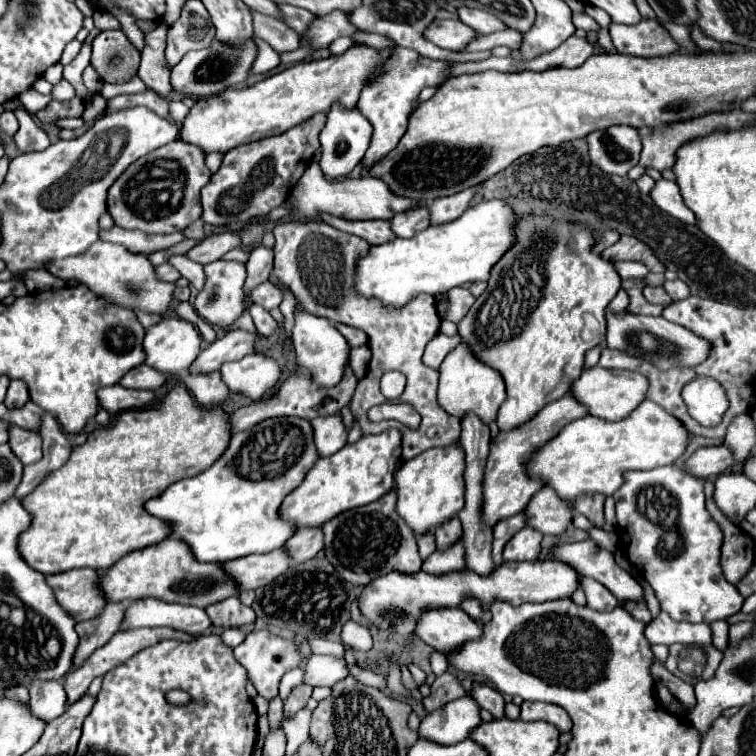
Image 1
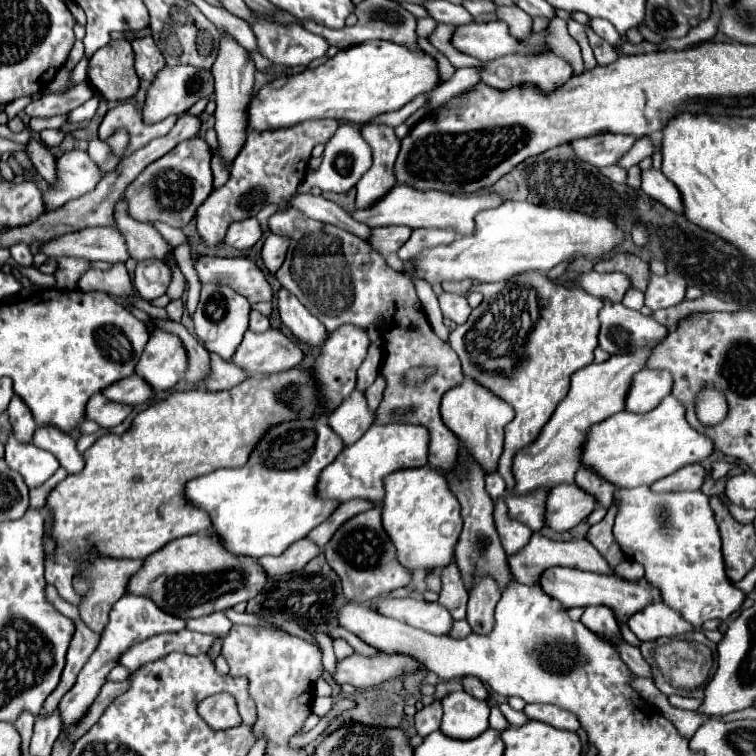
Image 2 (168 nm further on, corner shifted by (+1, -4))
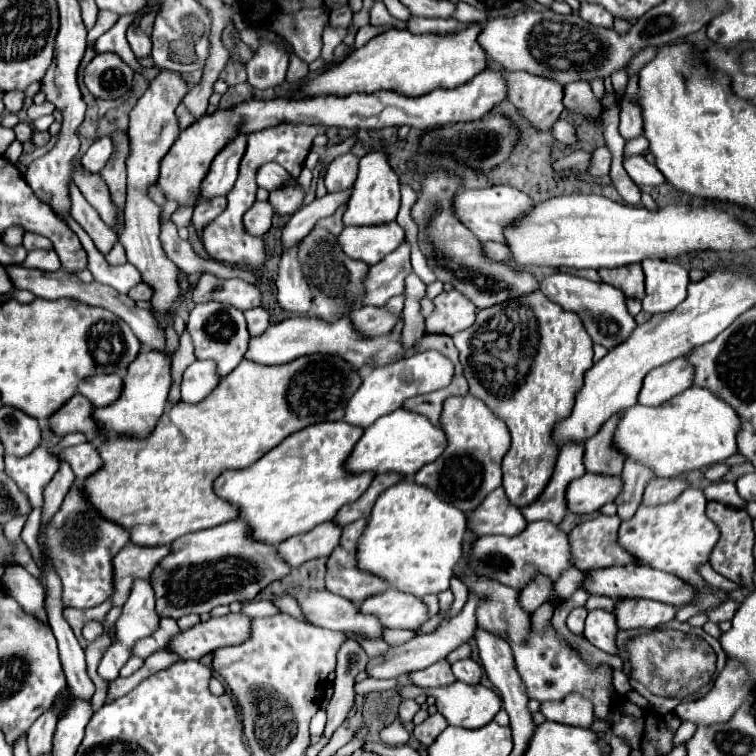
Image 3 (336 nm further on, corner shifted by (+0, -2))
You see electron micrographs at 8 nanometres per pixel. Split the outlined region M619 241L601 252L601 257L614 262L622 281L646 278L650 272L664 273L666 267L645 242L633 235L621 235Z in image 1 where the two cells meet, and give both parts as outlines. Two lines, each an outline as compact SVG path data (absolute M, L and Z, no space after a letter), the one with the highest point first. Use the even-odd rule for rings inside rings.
M621 235L619 241L609 248L605 248L601 252L601 257L605 257L606 260L611 262L618 261L636 261L645 264L649 268L650 272L664 273L666 267L654 255L652 249L645 245L645 242L634 238L633 235Z
M618 261L614 264L622 281L630 278L646 278L647 274L649 274L649 268L640 262Z

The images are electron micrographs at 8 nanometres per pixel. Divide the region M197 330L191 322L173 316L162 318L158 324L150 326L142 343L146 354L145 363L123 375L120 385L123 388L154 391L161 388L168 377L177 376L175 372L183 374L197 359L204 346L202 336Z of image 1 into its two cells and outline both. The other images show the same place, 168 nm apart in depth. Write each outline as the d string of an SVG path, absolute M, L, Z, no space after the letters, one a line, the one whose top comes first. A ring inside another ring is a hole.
M173 316L162 318L158 324L150 326L142 343L146 354L145 365L165 373L167 377L177 376L175 372L183 374L197 359L204 346L202 336L197 330L191 322Z
M141 364L123 375L120 385L123 388L154 391L161 388L167 380L167 375L154 370L149 365Z

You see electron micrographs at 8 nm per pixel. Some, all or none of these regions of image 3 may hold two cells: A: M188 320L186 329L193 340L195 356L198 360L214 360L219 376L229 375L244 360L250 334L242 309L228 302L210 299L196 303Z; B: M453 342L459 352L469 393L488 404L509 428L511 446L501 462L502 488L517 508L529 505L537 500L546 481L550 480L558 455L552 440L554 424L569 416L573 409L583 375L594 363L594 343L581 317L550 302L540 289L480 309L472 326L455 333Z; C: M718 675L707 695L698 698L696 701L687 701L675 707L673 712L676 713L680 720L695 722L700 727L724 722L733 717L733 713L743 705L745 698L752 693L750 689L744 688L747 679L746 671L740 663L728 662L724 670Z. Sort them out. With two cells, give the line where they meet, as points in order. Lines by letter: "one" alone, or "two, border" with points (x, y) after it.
A: one
B: one
C: one

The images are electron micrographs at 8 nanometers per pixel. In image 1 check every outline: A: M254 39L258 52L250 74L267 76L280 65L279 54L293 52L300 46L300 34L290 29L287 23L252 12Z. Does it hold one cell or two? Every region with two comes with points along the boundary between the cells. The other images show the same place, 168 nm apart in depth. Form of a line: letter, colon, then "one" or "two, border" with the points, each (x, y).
A: two, border (254, 37), (264, 40), (278, 54)

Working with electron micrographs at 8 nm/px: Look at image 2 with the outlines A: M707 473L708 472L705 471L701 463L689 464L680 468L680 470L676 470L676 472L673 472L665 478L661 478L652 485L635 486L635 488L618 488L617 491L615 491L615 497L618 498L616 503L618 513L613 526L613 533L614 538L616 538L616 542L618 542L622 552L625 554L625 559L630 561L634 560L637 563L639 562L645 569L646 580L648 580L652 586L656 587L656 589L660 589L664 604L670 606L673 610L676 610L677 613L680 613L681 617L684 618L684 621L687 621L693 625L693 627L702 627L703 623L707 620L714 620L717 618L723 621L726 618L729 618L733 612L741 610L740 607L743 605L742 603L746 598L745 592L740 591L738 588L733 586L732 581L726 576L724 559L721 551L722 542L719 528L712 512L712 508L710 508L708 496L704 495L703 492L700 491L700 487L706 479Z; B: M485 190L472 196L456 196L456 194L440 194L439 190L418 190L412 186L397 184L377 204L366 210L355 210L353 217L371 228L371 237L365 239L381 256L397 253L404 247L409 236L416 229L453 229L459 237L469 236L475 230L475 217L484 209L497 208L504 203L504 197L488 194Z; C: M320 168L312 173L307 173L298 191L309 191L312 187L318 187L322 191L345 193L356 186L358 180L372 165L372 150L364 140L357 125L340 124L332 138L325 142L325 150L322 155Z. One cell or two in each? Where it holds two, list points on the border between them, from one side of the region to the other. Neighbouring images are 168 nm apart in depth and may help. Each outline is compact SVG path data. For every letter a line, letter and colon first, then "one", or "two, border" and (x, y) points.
A: two, border (650, 485), (649, 487), (657, 492), (699, 491)
B: two, border (371, 228), (379, 225), (397, 224), (406, 225), (413, 230)
C: one

